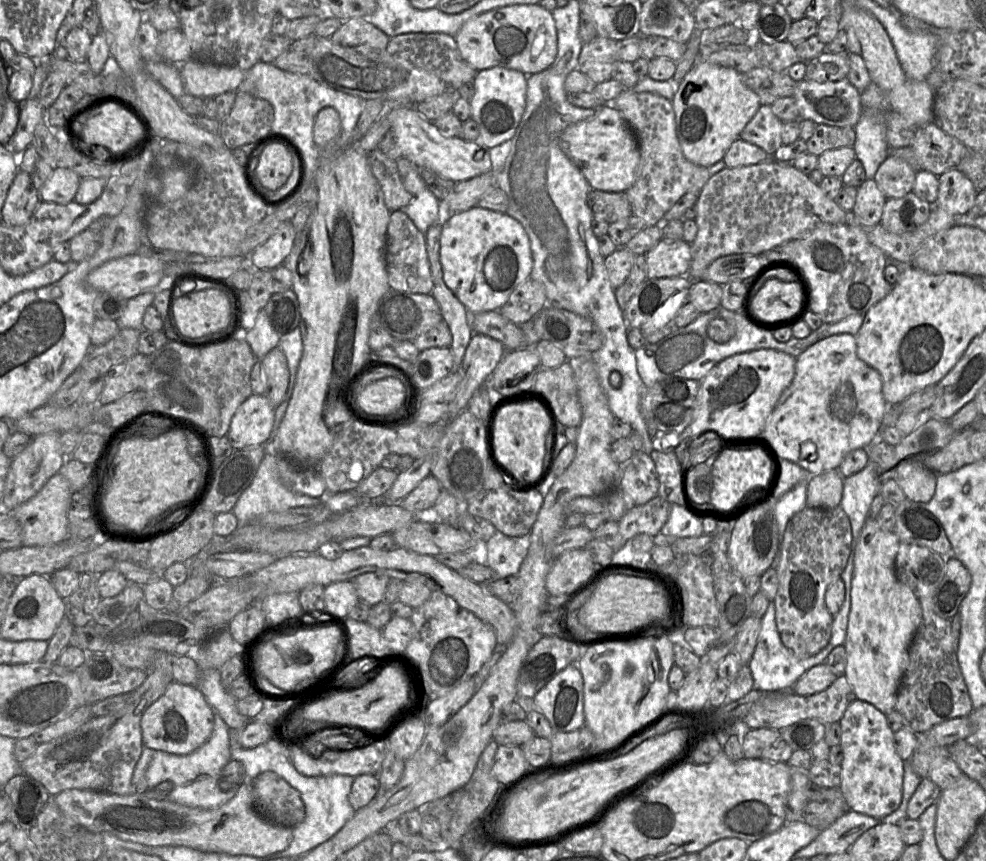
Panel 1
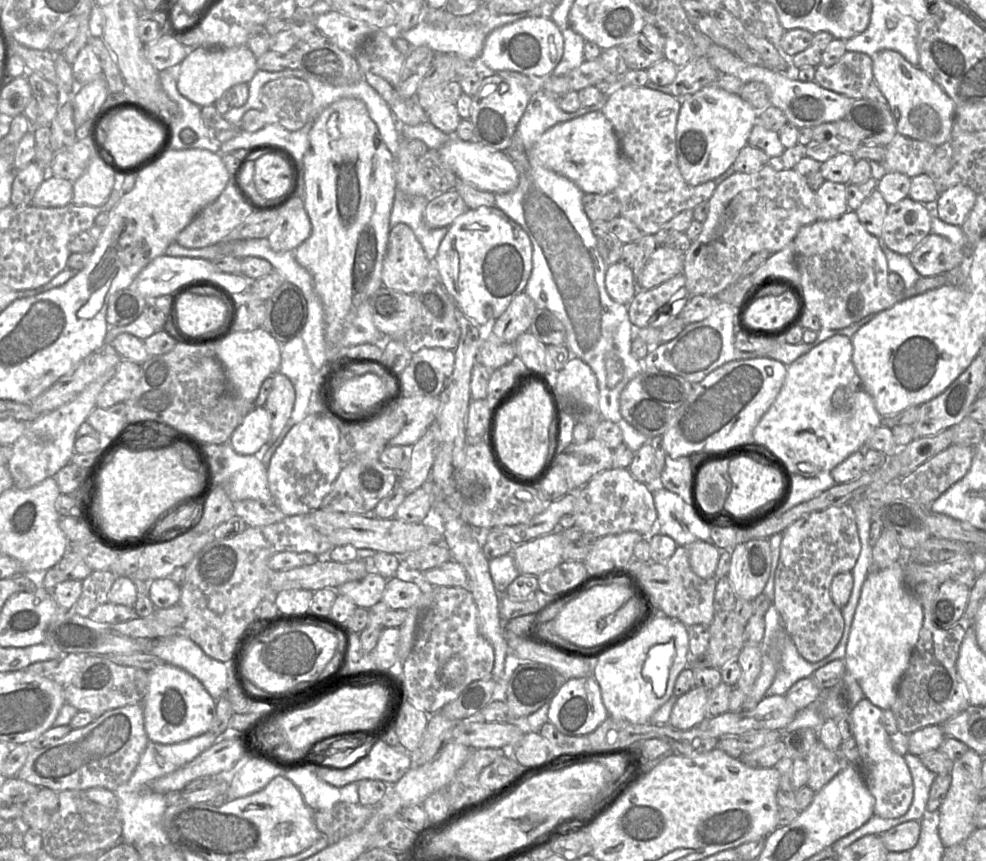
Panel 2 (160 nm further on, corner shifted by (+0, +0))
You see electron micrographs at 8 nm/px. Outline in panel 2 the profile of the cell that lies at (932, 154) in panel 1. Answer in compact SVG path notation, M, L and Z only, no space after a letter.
M898 132L884 147L886 153L880 164L886 172L899 172L911 179L925 173L925 165L937 148L926 141L914 140Z

